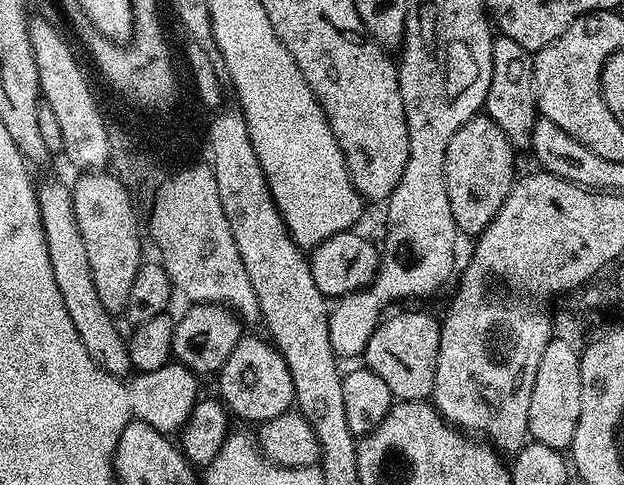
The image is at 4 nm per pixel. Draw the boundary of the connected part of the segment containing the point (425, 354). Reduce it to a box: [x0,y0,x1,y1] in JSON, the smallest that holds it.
[364,312,440,400]

